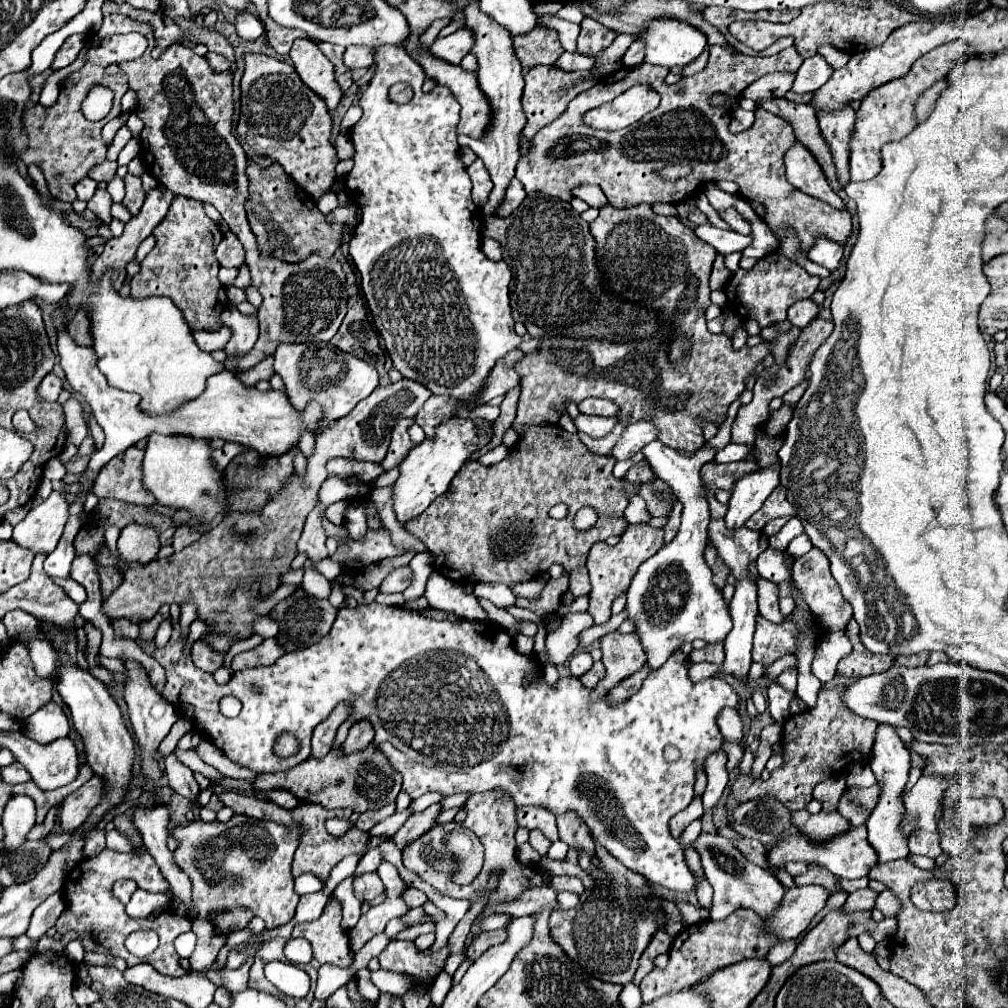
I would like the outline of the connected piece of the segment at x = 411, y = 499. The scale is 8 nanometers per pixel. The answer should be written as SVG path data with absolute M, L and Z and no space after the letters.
M463 417L449 419L437 427L437 435L433 441L423 441L407 455L407 459L399 465L399 477L393 483L393 493L391 493L393 511L403 527L405 523L409 523L409 519L421 515L439 495L443 495L449 489L451 479L463 467L465 459L487 444L486 440L479 437L477 431L485 429L486 425L493 428L492 423L481 419L463 419Z

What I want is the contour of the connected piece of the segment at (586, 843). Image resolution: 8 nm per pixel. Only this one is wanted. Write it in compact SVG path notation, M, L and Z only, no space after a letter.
M563 813L557 817L557 827L559 827L559 839L565 841L569 847L583 847L585 851L593 853L593 839L589 835L589 829L577 819L577 815Z

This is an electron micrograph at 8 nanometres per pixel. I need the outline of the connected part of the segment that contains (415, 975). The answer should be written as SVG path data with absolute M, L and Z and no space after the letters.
M391 941L379 955L381 969L405 973L417 985L429 985L445 969L449 957L449 943L429 953L429 949L419 949L413 941Z

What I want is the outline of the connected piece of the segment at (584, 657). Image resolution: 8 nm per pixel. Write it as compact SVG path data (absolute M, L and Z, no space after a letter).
M581 651L570 659L569 668L571 675L578 678L583 673L587 673L591 669L591 665L593 665L591 655L585 653L585 651Z

